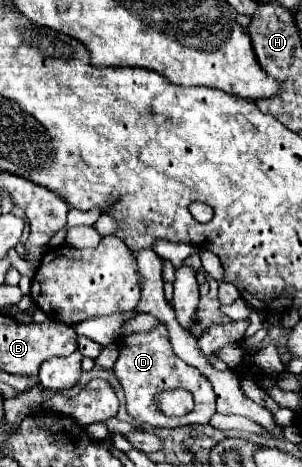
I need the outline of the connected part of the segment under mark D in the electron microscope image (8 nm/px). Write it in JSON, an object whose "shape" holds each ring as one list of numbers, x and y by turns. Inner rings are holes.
{"shape":[[164,324,150,332,142,334,132,334,126,338,117,340,120,344,120,356,116,360,113,371,126,394,126,404,128,404,128,414,140,422,140,424,150,424,154,428,176,428,176,426,190,426,190,424,208,424,212,414,216,412,216,396,212,392,210,382,192,366,188,366,184,360,176,358,170,342,168,342,168,332],[170,388,184,388,192,392,194,396,194,410,186,416,180,418,166,418,154,404,154,396,160,390,170,390]]}

